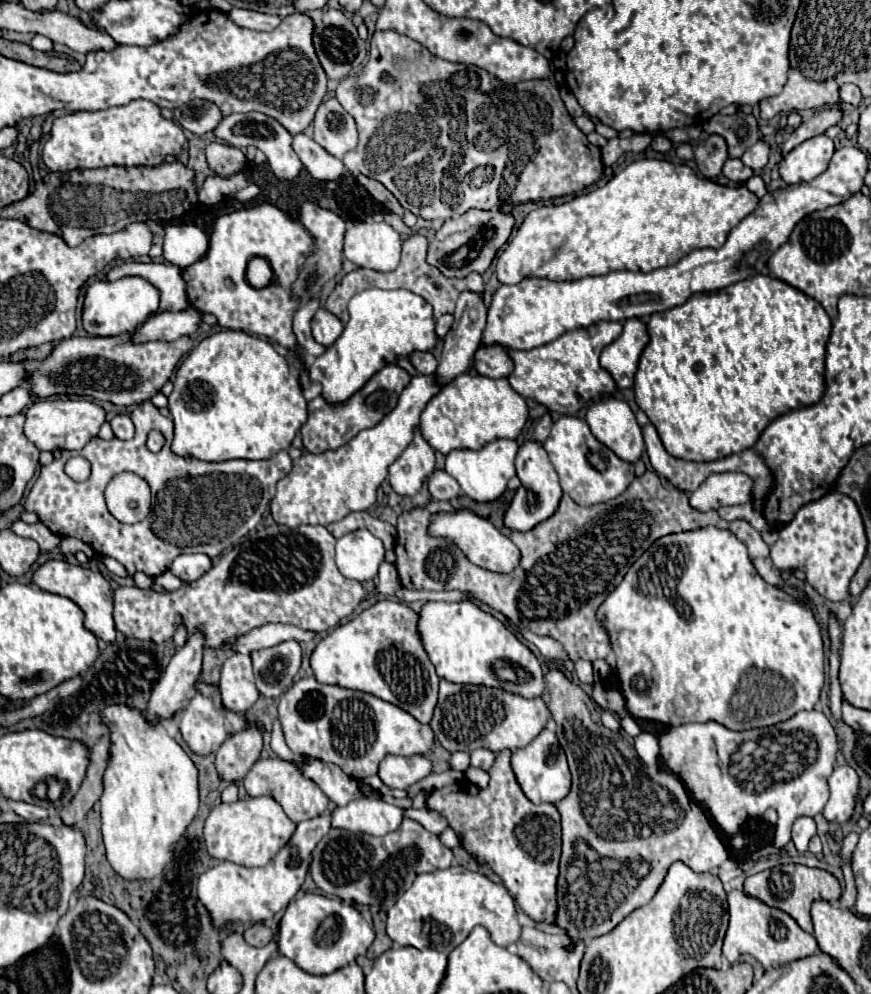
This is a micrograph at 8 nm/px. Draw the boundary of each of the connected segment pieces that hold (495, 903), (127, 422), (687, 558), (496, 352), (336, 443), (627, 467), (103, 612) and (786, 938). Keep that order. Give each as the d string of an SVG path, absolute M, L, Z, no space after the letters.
M453 865L449 869L423 873L413 881L395 907L389 909L387 935L399 945L411 945L417 949L431 947L451 953L477 925L483 925L491 939L501 947L515 943L521 935L511 893L501 883L487 879L483 873L473 873L465 867Z
M115 415L111 419L111 427L117 439L131 439L135 429L133 429L133 421L129 419L129 415Z
M703 527L697 531L687 533L675 533L657 539L627 571L623 581L615 587L615 591L599 605L597 619L603 621L611 647L615 653L615 671L621 681L621 693L625 697L627 713L635 719L651 719L665 725L679 725L685 723L705 723L705 721L717 721L733 731L745 731L753 727L769 727L781 721L787 721L797 711L813 709L813 705L819 701L821 687L825 683L825 663L823 663L823 637L821 629L813 617L813 611L809 607L799 605L793 597L789 597L785 591L765 583L761 575L755 571L745 545L733 537L733 533L717 527Z
M491 345L477 349L473 357L473 367L477 369L479 375L497 379L497 377L507 377L513 371L513 361L501 347Z
M391 363L391 365L385 365L381 371L377 371L355 395L351 395L343 403L333 405L325 397L313 399L309 403L309 419L301 427L305 449L311 453L335 451L341 445L345 445L347 441L351 441L359 431L377 425L387 413L393 411L393 407L397 405L397 397L401 395L401 389L405 389L405 385L409 385L409 381L411 381L411 375L405 369L401 369L399 365Z
M571 415L559 417L551 429L551 435L543 445L549 453L553 467L559 473L563 493L567 493L579 505L597 505L611 501L617 495L621 495L635 479L633 463L619 459L611 449L599 443L589 431L589 425L579 417Z
M51 559L43 565L39 565L33 573L33 583L37 587L41 587L43 591L49 593L59 593L63 597L69 597L71 601L75 601L83 613L85 613L85 627L95 633L97 637L101 637L107 643L115 641L115 623L113 623L113 593L109 583L105 581L105 577L101 573L95 573L91 569L85 569L81 565L69 565L65 561L57 561Z
M733 889L727 893L727 903L729 903L729 929L723 941L723 955L731 963L737 961L739 955L747 953L753 955L765 969L773 969L777 965L785 965L785 961L809 957L819 949L815 937L811 933L805 933L791 915L787 915L781 909L765 905L757 897Z

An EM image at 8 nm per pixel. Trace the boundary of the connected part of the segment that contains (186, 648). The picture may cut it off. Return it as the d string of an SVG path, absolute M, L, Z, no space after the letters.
M197 629L187 637L187 643L177 649L171 657L161 681L153 689L149 701L149 717L165 717L171 719L177 709L181 709L183 701L187 699L189 689L195 685L201 673L201 659L203 659L205 637Z

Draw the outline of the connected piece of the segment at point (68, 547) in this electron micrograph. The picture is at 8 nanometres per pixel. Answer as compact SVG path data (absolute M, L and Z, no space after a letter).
M63 537L61 543L59 543L59 549L61 553L67 557L67 555L73 555L77 551L85 551L87 557L93 557L93 549L89 545L85 545L81 539L75 539L75 537Z

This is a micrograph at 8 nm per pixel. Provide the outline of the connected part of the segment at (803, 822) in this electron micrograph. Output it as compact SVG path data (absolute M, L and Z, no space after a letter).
M797 817L795 823L793 823L793 843L795 847L803 853L807 851L807 845L809 845L809 839L815 835L815 821L813 817Z

